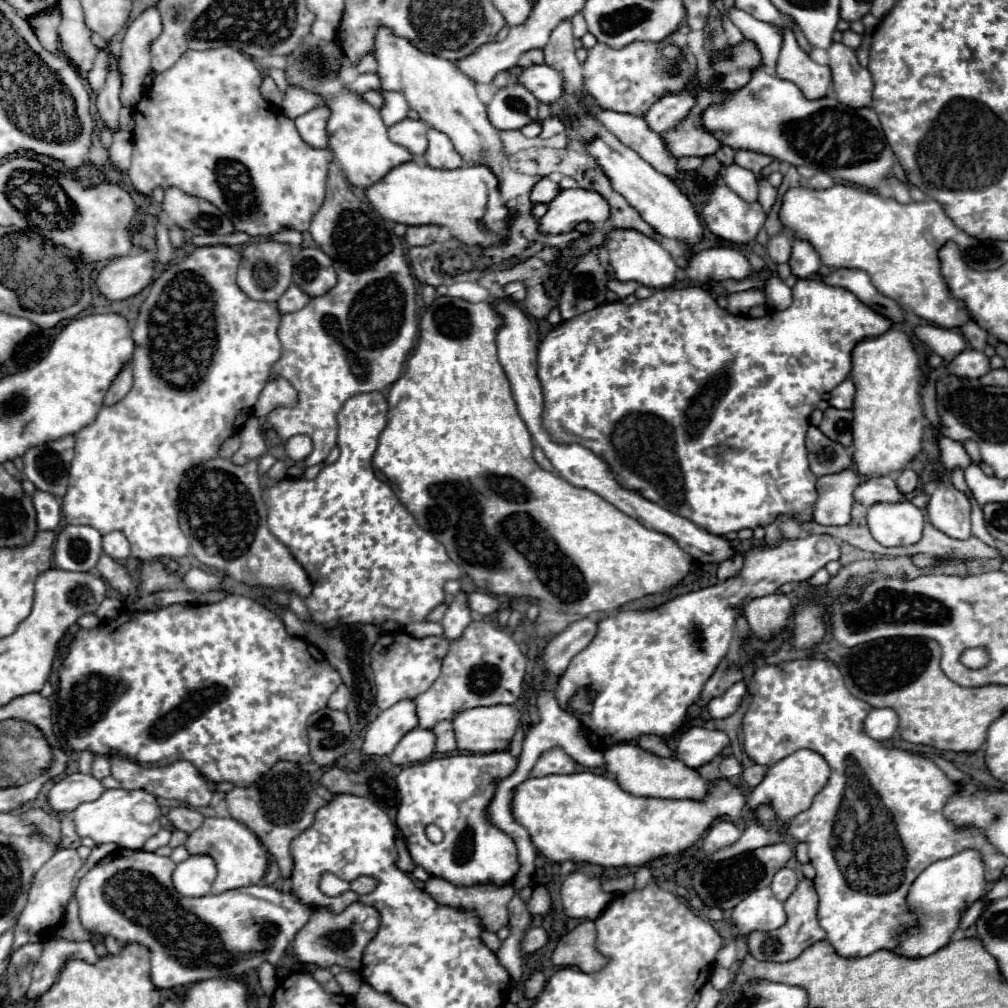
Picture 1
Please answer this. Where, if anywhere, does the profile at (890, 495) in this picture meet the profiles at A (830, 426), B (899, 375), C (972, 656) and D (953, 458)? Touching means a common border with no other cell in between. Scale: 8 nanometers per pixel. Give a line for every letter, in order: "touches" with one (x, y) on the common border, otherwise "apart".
A: apart
B: touches (878, 475)
C: apart
D: apart

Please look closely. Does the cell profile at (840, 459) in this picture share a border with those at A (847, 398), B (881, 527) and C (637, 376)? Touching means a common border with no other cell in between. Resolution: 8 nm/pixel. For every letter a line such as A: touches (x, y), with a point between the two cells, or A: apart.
A: apart
B: apart
C: touches (806, 453)

